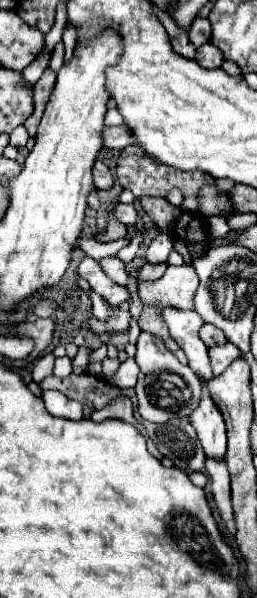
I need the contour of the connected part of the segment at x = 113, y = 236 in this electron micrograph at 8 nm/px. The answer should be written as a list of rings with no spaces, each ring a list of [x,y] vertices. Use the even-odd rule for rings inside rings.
[[[110,217],[106,229],[96,237],[98,241],[102,243],[108,243],[108,241],[116,241],[116,239],[126,239],[128,237],[128,231],[126,231],[126,225],[122,225],[120,221],[116,221],[114,217]]]

